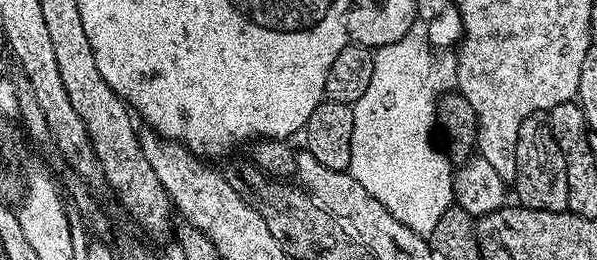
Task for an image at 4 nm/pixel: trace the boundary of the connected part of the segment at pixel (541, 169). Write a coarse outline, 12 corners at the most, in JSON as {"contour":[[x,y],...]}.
{"contour":[[542,114],[520,124],[517,201],[568,207],[566,158]]}

